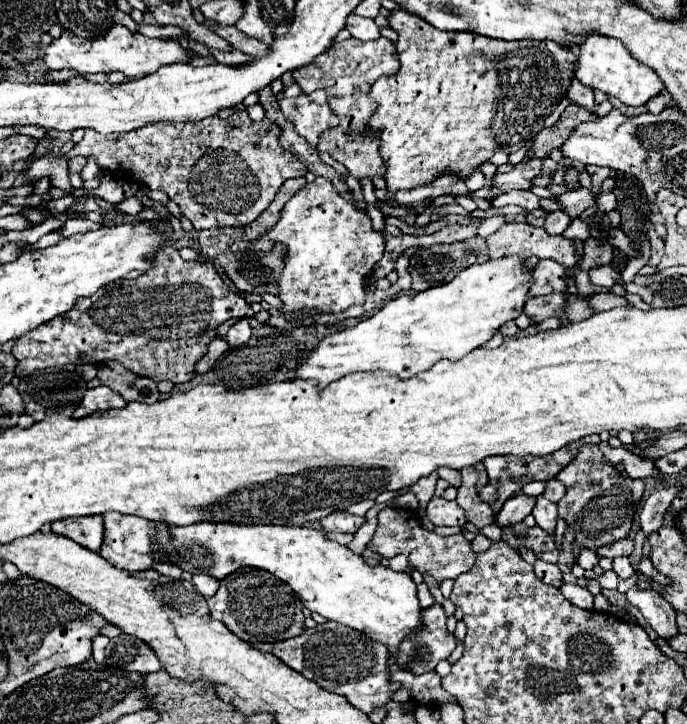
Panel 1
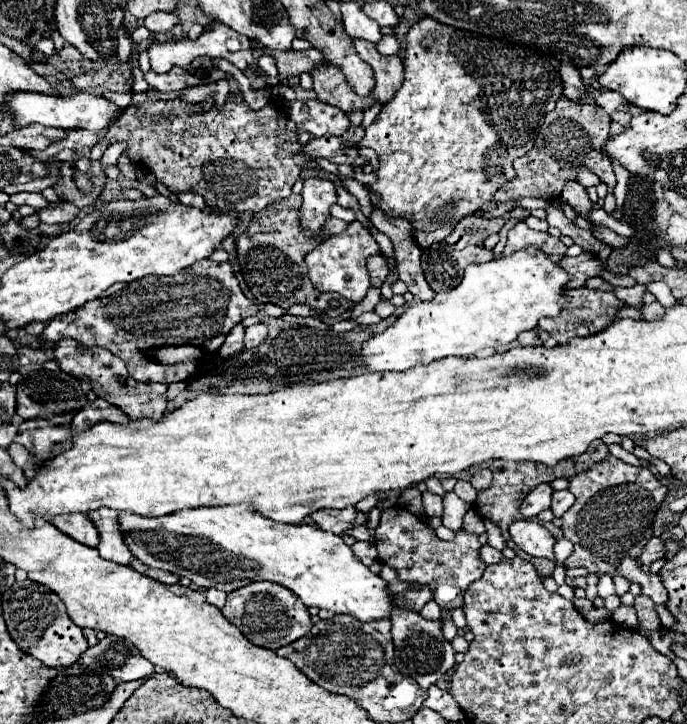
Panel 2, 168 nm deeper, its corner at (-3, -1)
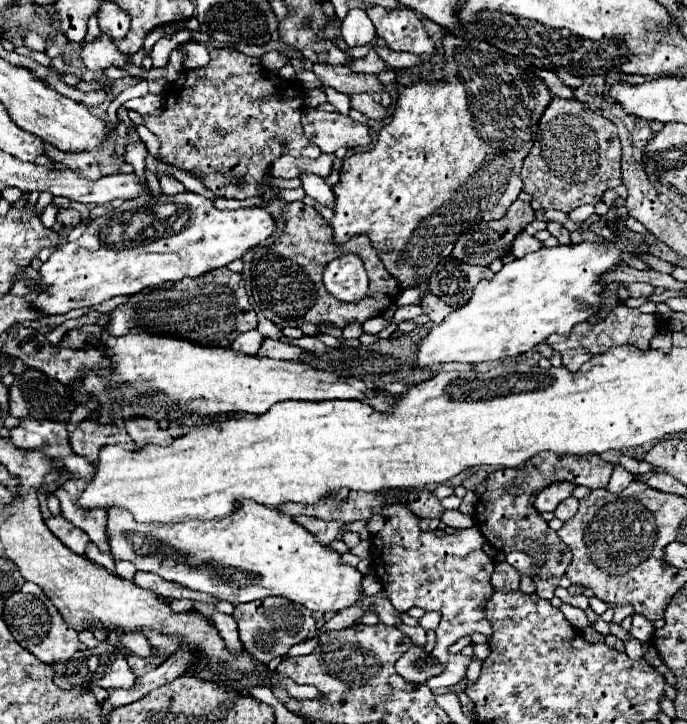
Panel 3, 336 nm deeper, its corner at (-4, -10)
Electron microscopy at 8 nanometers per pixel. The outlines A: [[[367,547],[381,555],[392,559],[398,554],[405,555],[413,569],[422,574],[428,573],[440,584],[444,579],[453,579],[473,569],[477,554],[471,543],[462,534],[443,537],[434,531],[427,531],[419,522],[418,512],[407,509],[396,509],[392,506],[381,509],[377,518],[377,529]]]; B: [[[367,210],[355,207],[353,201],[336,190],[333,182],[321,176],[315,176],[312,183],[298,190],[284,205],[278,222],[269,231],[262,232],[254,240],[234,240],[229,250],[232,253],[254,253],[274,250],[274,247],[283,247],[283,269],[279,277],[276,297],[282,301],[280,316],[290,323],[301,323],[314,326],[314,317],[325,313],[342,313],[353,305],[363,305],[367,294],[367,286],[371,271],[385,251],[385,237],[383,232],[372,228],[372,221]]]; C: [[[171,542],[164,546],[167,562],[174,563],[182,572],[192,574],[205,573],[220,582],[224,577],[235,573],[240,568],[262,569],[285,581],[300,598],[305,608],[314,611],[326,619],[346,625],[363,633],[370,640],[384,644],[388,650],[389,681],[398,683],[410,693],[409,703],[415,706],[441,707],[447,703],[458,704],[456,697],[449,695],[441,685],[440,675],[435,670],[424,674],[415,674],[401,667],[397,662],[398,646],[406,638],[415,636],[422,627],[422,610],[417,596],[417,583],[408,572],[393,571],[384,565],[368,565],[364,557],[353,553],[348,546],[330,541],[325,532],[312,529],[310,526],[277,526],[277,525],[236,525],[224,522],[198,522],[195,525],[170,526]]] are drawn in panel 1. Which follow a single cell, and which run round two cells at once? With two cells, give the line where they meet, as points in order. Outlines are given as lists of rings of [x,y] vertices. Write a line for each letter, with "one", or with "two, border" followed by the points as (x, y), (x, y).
A: one
B: one
C: one

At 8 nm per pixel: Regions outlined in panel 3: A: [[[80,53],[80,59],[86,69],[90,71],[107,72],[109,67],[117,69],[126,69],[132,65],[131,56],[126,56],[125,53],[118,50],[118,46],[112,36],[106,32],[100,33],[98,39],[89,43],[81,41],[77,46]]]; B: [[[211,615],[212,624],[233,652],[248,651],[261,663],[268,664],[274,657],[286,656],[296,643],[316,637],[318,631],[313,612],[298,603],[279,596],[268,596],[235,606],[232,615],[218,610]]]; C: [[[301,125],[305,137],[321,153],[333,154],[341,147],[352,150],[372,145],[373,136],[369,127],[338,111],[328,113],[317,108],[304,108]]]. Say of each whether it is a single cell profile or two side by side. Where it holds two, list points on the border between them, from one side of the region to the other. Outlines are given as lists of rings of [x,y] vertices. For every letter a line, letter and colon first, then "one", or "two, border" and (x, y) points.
A: one
B: two, border (232, 614), (237, 632), (243, 649)
C: one

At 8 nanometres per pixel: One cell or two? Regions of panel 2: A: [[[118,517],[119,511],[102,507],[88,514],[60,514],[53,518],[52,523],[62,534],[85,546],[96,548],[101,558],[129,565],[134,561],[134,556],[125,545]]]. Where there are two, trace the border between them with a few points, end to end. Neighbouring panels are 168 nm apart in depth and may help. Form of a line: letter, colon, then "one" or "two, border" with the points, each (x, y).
A: two, border (86, 514), (98, 533), (96, 547)

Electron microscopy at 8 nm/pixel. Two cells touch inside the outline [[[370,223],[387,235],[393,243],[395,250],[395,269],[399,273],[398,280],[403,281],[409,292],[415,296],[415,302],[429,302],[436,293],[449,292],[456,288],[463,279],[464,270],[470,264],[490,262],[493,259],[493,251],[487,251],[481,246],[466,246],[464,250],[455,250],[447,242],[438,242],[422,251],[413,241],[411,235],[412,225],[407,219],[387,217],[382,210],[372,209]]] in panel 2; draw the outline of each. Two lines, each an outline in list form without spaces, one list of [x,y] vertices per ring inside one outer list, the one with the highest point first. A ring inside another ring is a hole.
[[[376,206],[372,210],[370,223],[387,235],[393,243],[398,280],[407,285],[409,292],[415,296],[415,302],[431,301],[436,293],[425,279],[421,262],[422,249],[413,241],[411,223],[407,219],[387,217]]]
[[[438,242],[422,251],[422,270],[433,292],[444,293],[449,292],[449,290],[456,288],[460,284],[467,266],[490,262],[494,260],[493,256],[493,251],[487,251],[485,247],[470,245],[466,246],[464,250],[455,250],[447,242]]]

